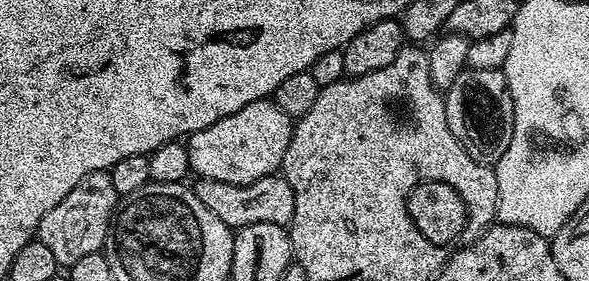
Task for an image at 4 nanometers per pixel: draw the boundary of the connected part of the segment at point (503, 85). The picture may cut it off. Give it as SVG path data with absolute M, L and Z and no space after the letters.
M467 67L459 74L457 81L446 88L443 104L453 137L457 137L473 161L488 165L501 161L501 153L505 153L505 149L509 149L509 141L513 141L515 124L513 97L502 70Z

